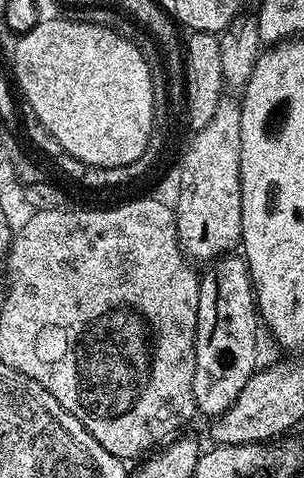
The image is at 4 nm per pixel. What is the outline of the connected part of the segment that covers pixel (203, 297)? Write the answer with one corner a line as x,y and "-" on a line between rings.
225,254
207,265
200,278
198,294
198,330
194,346
194,402
202,417
215,418
230,406
234,406
242,386
250,382
256,364
256,331
261,331
262,321
256,311
256,294
252,286
252,275
248,273
248,262
240,254

